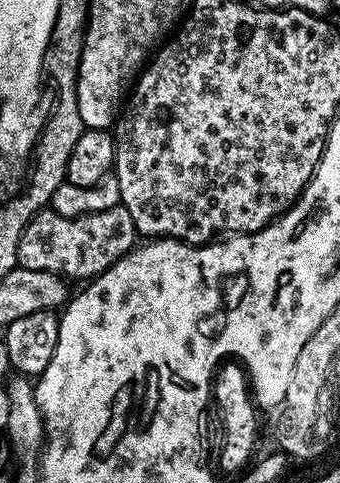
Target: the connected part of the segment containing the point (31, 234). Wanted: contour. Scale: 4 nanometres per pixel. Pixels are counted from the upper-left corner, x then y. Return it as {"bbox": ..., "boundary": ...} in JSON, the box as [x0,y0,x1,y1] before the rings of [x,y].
{"bbox":[17,205,136,281],"boundary":[[[122,205],[101,213],[89,213],[85,217],[61,217],[61,213],[44,209],[27,222],[21,233],[17,249],[18,266],[87,281],[112,267],[136,243],[133,217]]]}

